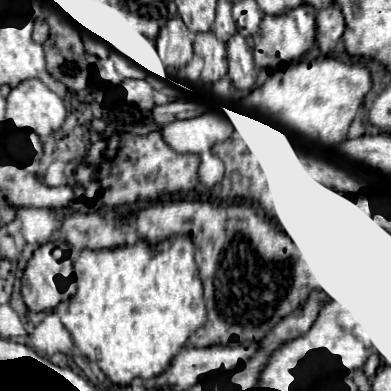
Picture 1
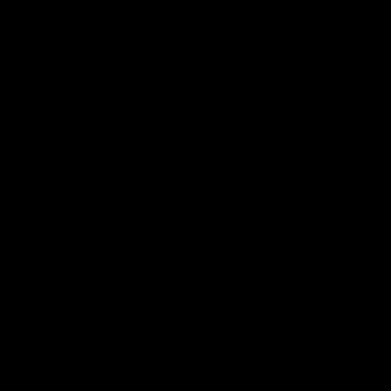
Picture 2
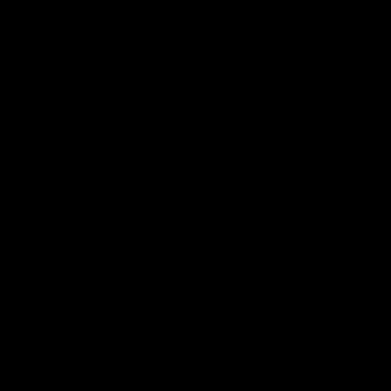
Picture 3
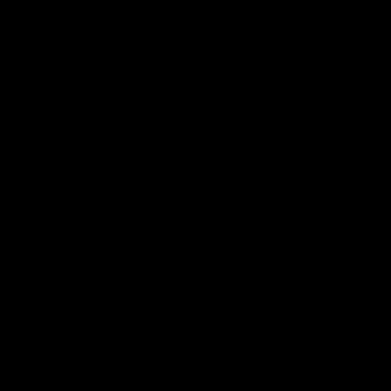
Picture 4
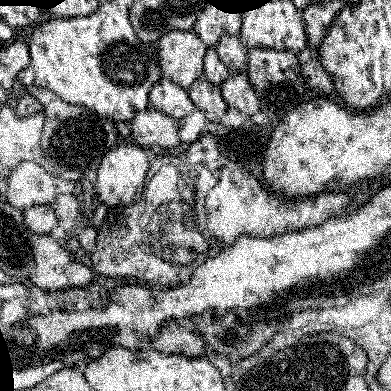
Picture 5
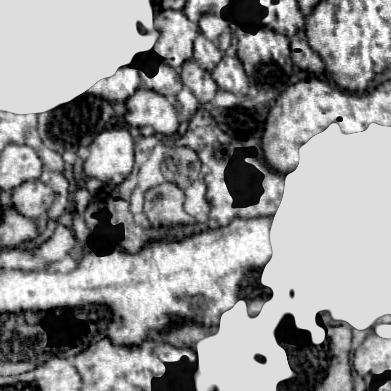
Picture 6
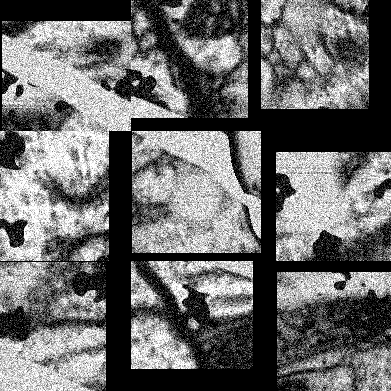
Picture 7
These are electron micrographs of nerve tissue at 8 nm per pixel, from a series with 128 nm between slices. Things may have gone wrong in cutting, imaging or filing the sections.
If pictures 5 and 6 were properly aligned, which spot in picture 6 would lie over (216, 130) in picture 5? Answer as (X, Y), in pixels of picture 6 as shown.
(204, 110)

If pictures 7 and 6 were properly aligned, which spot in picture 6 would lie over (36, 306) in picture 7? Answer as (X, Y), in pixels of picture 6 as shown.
(203, 201)

